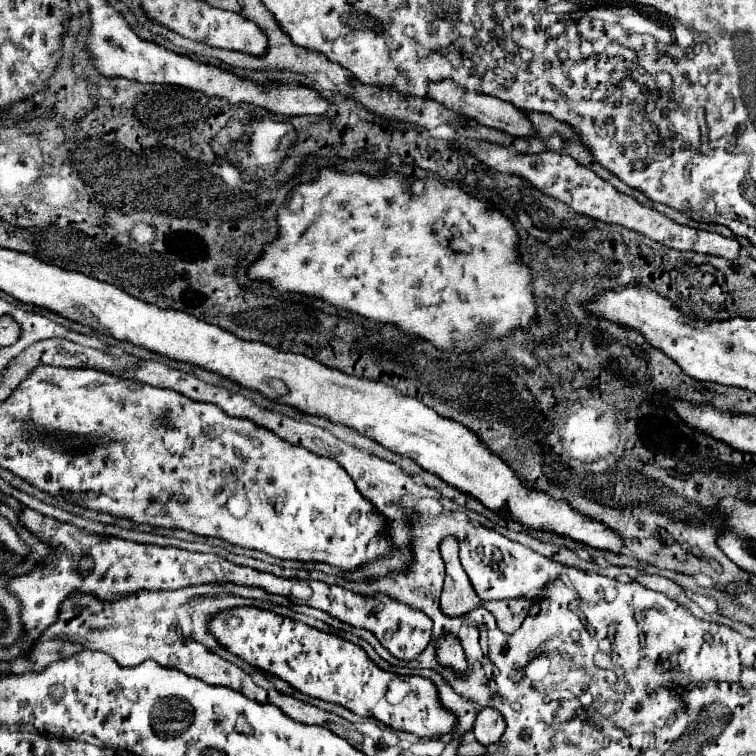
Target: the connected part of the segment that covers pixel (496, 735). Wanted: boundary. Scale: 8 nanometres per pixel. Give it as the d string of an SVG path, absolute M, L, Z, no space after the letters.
M483 708L483 710L477 714L475 738L477 738L481 744L485 744L485 746L497 744L499 738L503 736L503 730L505 730L505 722L503 722L503 716L501 716L497 710Z

